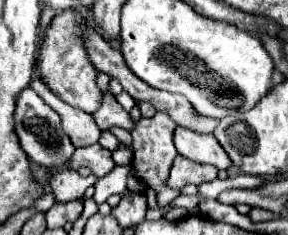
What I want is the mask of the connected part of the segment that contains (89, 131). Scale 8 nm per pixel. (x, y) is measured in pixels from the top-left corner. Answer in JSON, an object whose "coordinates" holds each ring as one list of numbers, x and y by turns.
{"coordinates":[[37,74,31,80,31,88,61,116,63,130,73,140,75,148,89,146,89,144,95,144,99,140,101,130,97,128,97,124,95,124,95,120,93,120,91,114,81,112,77,108,71,108,69,104,65,104,63,100,59,100,55,94,51,94,51,90,47,86,43,86,43,82,41,82,41,78]]}

